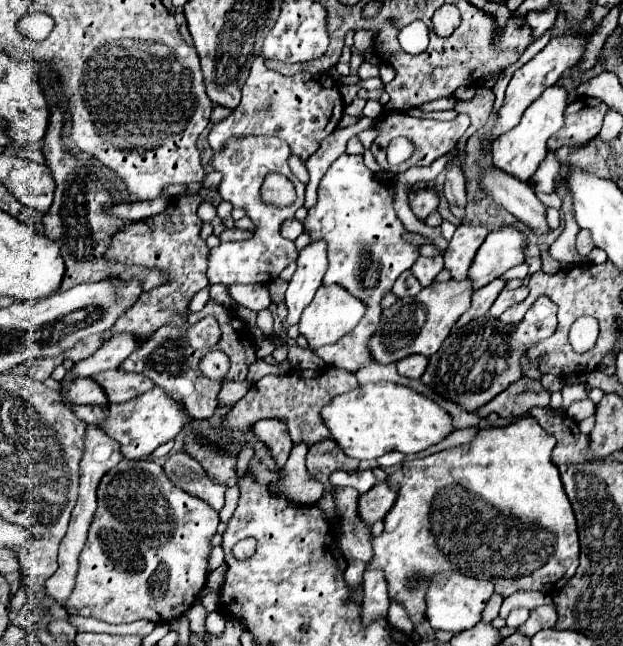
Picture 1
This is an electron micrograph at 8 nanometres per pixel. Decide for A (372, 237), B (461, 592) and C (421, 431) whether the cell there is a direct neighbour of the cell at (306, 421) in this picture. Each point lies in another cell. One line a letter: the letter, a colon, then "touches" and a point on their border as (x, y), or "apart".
A: touches (341, 369)
B: apart
C: touches (327, 405)

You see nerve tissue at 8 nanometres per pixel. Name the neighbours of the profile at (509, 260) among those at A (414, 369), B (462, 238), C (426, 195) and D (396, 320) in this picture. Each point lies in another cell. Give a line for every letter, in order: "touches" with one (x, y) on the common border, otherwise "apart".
A: apart
B: touches (475, 255)
C: apart
D: touches (471, 282)

